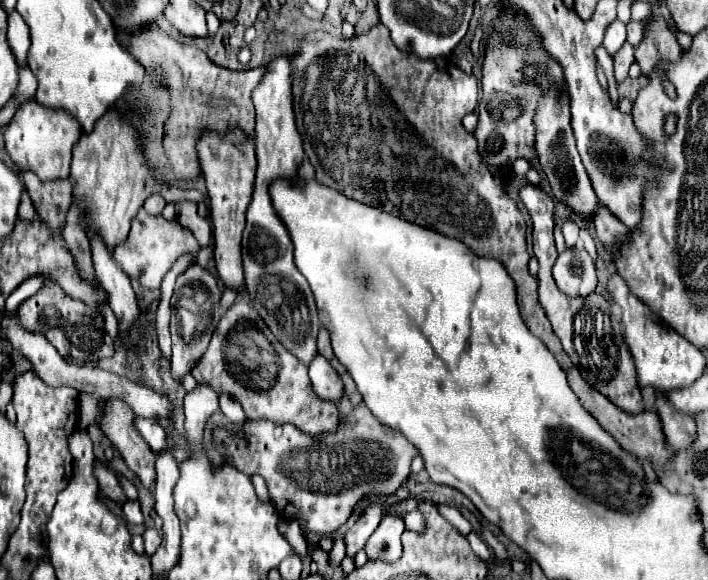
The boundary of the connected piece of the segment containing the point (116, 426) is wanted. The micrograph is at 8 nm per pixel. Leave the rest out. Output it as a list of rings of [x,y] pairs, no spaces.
[[[117,398],[103,400],[103,416],[99,428],[121,452],[129,470],[137,474],[143,486],[153,492],[155,486],[155,454],[133,426],[133,412]]]

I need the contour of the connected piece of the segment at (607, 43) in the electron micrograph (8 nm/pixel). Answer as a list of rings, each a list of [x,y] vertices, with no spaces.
[[[615,20],[609,28],[607,28],[607,32],[605,32],[605,40],[603,40],[603,46],[605,46],[605,50],[613,56],[621,46],[623,46],[623,42],[627,40],[627,30],[626,25],[619,20]]]

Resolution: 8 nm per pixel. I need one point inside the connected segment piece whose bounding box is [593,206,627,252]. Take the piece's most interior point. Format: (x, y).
(609, 228)

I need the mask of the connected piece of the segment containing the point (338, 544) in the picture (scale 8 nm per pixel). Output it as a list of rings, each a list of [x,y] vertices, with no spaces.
[[[345,536],[335,538],[335,544],[333,544],[329,556],[331,556],[331,562],[335,562],[335,564],[343,560],[343,556],[345,556]]]

